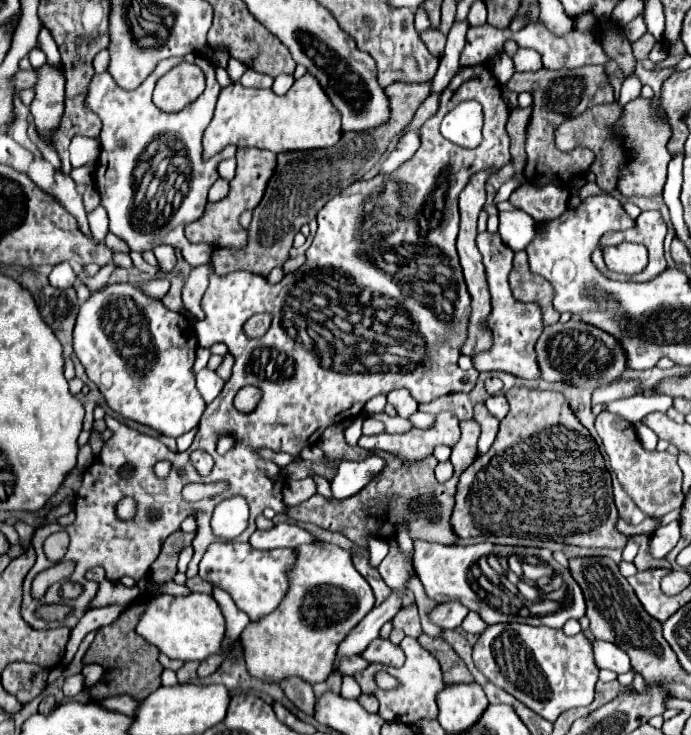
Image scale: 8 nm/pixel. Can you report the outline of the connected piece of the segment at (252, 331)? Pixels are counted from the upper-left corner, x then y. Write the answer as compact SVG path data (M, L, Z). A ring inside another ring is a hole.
M260 314L260 316L253 316L243 326L244 333L249 338L260 338L264 336L264 332L270 326L270 316L268 314Z

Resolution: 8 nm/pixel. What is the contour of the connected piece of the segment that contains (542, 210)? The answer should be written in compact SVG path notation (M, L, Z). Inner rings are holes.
M522 184L510 196L510 202L526 214L532 214L534 220L556 220L568 210L568 200L568 188L556 188L554 184L546 184L544 188Z

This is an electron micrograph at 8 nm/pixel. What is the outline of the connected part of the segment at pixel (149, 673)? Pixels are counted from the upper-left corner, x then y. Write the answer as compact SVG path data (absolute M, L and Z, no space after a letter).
M142 594L140 598L136 598L112 624L108 626L102 626L98 628L96 632L96 638L94 642L90 644L86 656L84 656L84 664L90 664L90 662L98 662L102 664L104 668L110 666L114 668L112 672L108 672L106 676L110 678L108 684L96 684L92 690L90 690L90 696L96 698L96 700L102 700L102 698L110 698L110 696L118 696L118 694L130 694L134 696L136 700L144 700L148 694L152 694L158 686L160 686L160 672L162 672L162 664L158 662L158 648L148 644L146 640L142 640L138 634L136 634L136 624L140 620L140 616L144 614L146 610L146 604L148 600L156 598L160 594Z

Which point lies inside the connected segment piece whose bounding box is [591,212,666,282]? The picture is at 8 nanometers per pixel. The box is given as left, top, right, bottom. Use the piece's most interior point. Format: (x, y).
(650, 230)

